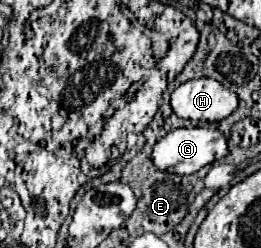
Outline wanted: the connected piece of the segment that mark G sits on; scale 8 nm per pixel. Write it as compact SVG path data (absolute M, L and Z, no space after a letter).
M177 128L171 130L165 138L161 138L155 148L153 148L153 162L159 170L171 172L171 174L193 174L197 170L201 170L203 166L211 164L213 160L221 160L229 154L227 148L227 140L219 130L211 130L211 128Z

